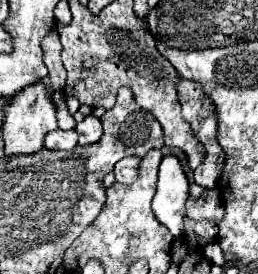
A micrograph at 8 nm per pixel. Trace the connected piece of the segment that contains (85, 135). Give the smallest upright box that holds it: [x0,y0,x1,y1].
[76,115,102,145]

